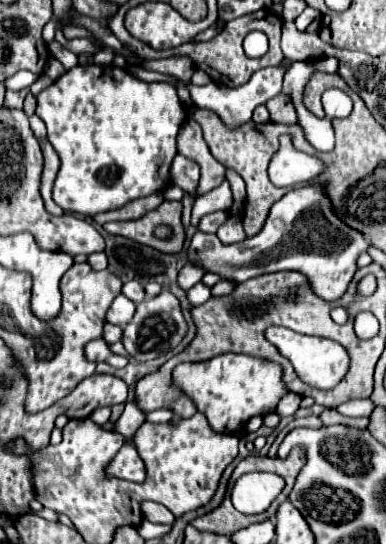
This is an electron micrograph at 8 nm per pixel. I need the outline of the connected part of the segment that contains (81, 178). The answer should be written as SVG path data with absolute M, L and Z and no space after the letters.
M77 65L37 95L37 115L45 121L49 141L61 157L61 169L53 185L53 201L65 213L93 217L169 187L169 169L177 155L177 135L187 121L187 109L171 83L147 83L115 65Z

